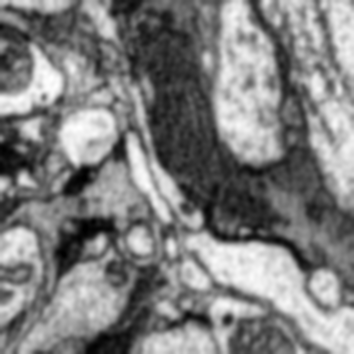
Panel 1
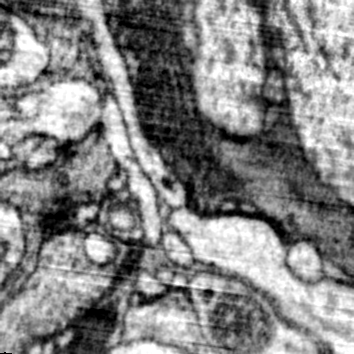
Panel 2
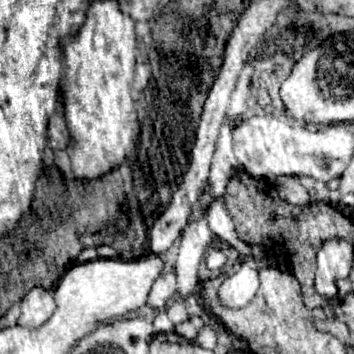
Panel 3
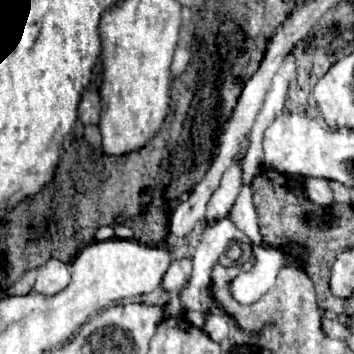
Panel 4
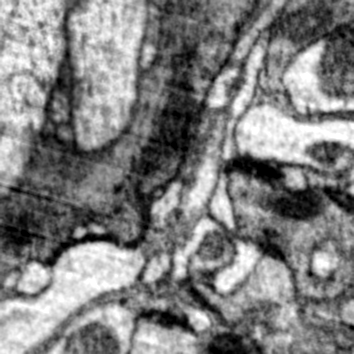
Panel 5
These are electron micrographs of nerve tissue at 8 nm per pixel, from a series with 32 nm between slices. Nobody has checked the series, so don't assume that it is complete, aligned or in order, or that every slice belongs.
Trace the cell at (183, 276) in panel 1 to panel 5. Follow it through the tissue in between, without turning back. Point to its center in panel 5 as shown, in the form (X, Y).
(158, 264)

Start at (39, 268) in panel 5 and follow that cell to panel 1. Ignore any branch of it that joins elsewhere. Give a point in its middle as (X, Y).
(324, 285)

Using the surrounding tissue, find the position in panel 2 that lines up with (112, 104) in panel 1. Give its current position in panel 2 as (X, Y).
(94, 79)

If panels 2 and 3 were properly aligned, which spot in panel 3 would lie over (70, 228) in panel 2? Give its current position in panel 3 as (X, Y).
(268, 266)

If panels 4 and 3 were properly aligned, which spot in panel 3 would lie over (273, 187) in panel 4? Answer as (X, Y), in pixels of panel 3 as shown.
(248, 190)

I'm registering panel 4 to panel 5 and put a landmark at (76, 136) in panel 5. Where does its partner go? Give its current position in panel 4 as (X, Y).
(104, 136)

